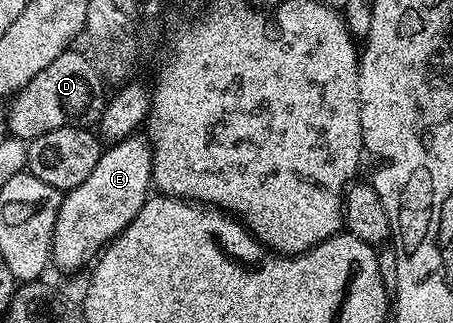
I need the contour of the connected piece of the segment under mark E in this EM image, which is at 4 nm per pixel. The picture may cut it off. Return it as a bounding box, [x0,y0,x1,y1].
[50,135,152,273]

